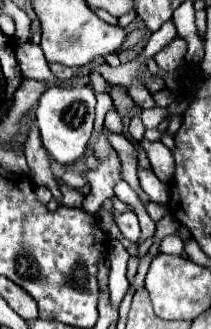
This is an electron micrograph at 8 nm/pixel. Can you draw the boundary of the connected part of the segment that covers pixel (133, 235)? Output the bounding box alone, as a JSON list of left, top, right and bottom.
[115,212,141,242]

